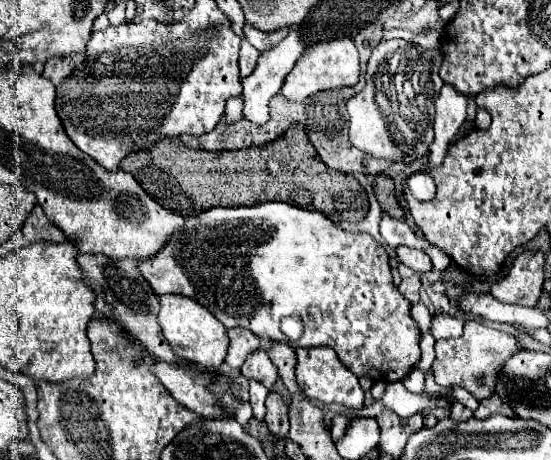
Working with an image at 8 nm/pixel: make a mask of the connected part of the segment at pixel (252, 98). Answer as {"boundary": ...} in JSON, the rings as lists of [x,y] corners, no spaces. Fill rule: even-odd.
{"boundary":[[[291,28],[289,36],[281,40],[277,46],[269,48],[267,52],[261,52],[259,64],[251,76],[243,80],[243,118],[253,122],[253,124],[265,124],[269,120],[269,100],[279,94],[285,76],[291,72],[295,66],[295,60],[305,52],[307,42],[303,42],[301,34],[297,28]]]}

